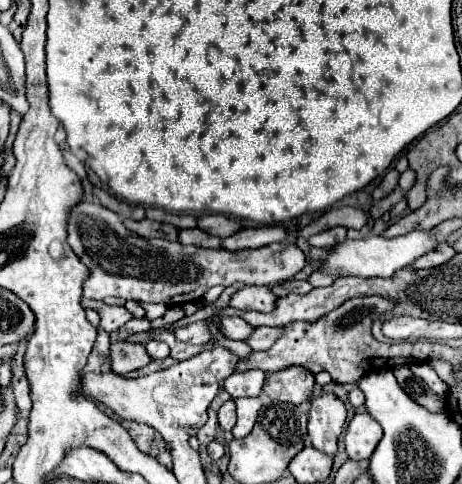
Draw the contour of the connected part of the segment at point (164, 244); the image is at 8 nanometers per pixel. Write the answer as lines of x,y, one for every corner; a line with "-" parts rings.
81,201
69,217
69,245
75,249
75,253
81,257
81,261
89,267
91,275
83,283
83,295
87,299
103,299
107,295
123,297
123,299
135,299
145,303
165,303
165,305
181,305
187,301
197,301
203,297
207,289
213,285
233,285
235,281
245,285
277,285
281,281
293,279
303,269
303,251
297,245
289,243
271,243
259,249
243,249
243,251
225,251
225,249
203,249
195,245
181,245
177,241
165,241
165,239
141,239
137,233
123,227
117,213
89,203

